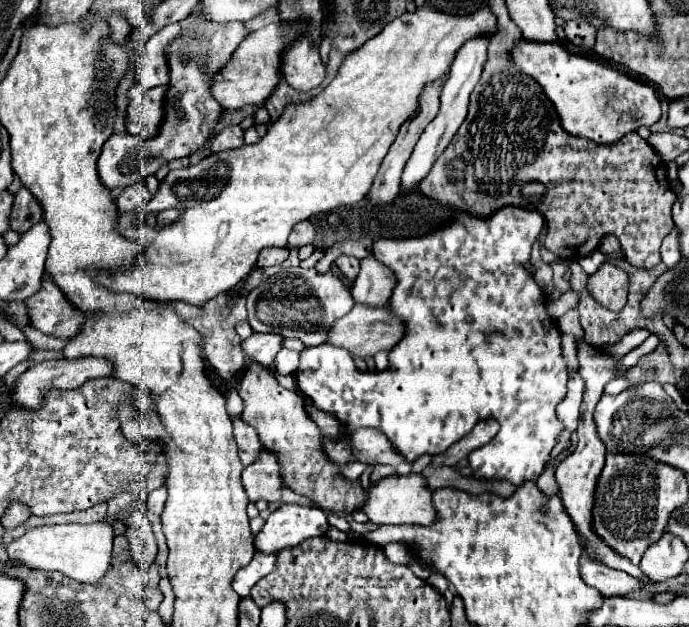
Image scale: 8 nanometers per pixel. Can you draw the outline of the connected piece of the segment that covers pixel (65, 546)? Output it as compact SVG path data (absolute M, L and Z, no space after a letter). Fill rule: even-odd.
M92 522L92 524L62 524L62 526L38 526L28 530L24 536L12 540L6 548L8 558L24 562L36 570L56 570L62 572L76 582L96 584L100 582L112 560L112 538L114 530L108 522Z

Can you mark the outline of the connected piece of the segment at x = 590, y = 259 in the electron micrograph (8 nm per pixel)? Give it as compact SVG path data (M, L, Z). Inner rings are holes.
M594 250L590 256L586 256L586 258L580 260L580 266L582 266L588 274L594 274L594 272L600 268L600 264L602 264L602 254L600 254L598 250Z

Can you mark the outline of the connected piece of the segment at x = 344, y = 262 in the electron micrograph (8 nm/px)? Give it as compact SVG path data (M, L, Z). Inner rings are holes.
M338 256L336 266L340 268L340 272L342 272L346 278L354 280L356 274L358 274L358 268L360 268L360 260L354 258L354 256Z

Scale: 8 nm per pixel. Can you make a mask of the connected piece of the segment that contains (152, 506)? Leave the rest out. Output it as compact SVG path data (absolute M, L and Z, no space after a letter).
M166 486L156 488L156 490L154 490L154 492L148 496L148 512L150 512L150 514L154 514L154 516L160 516L160 512L164 510L166 498L168 498Z

